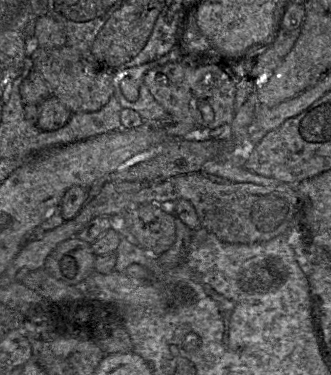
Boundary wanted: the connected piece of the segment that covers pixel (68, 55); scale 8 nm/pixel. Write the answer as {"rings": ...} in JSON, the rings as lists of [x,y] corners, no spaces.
{"rings":[[[34,34],[33,37],[27,37],[26,52],[31,59],[33,71],[37,71],[42,76],[52,95],[59,99],[71,113],[96,112],[114,95],[110,71],[95,69],[69,45],[59,48],[40,47]]]}

